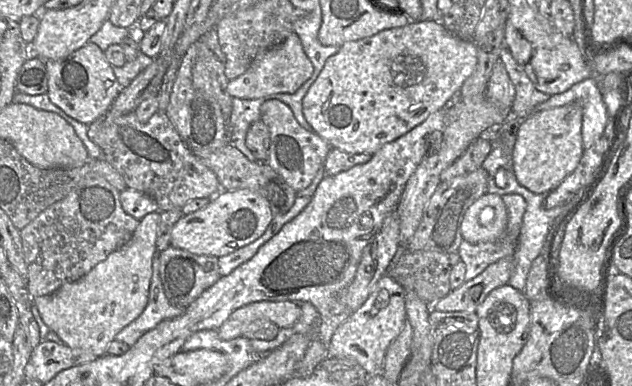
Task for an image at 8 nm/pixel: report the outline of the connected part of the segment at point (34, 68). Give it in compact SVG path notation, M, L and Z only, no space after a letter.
M30 57L25 61L16 79L16 90L32 96L47 94L48 72L43 59Z

